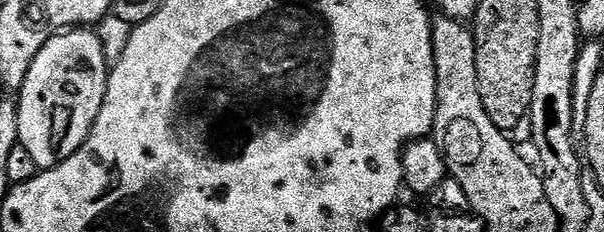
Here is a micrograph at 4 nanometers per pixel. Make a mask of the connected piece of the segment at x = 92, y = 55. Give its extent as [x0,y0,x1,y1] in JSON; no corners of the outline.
[17,26,110,169]

